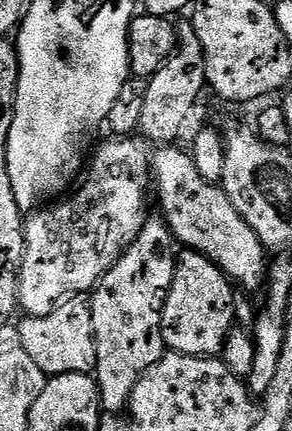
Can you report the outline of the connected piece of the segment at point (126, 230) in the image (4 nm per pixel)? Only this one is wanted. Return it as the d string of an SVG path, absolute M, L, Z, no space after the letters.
M109 137L106 143L99 143L88 160L87 170L80 182L60 201L34 210L24 220L25 252L21 258L21 269L17 272L17 301L20 310L25 310L26 316L46 315L53 311L58 301L78 293L92 292L101 278L112 269L115 261L141 232L141 226L147 217L145 190L149 187L149 167L153 170L157 195L161 198L160 214L174 240L182 248L206 255L238 288L254 293L253 291L260 292L266 286L267 248L259 241L255 229L251 229L251 225L247 225L247 221L239 217L224 187L205 180L199 173L188 150L180 151L180 146L177 145L161 145L149 159L150 144L141 137Z

